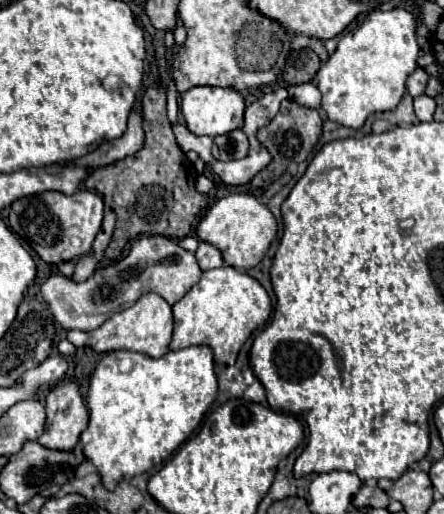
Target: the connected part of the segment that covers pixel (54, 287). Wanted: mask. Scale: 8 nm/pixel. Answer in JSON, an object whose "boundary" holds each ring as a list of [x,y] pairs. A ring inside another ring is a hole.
{"boundary":[[[157,235],[135,239],[129,253],[121,261],[97,269],[83,283],[75,283],[63,274],[55,274],[40,286],[40,293],[49,303],[53,319],[63,329],[93,331],[101,327],[111,315],[131,307],[145,293],[157,293],[169,305],[177,303],[199,281],[199,277],[201,269],[195,255],[181,249],[171,239]]]}

